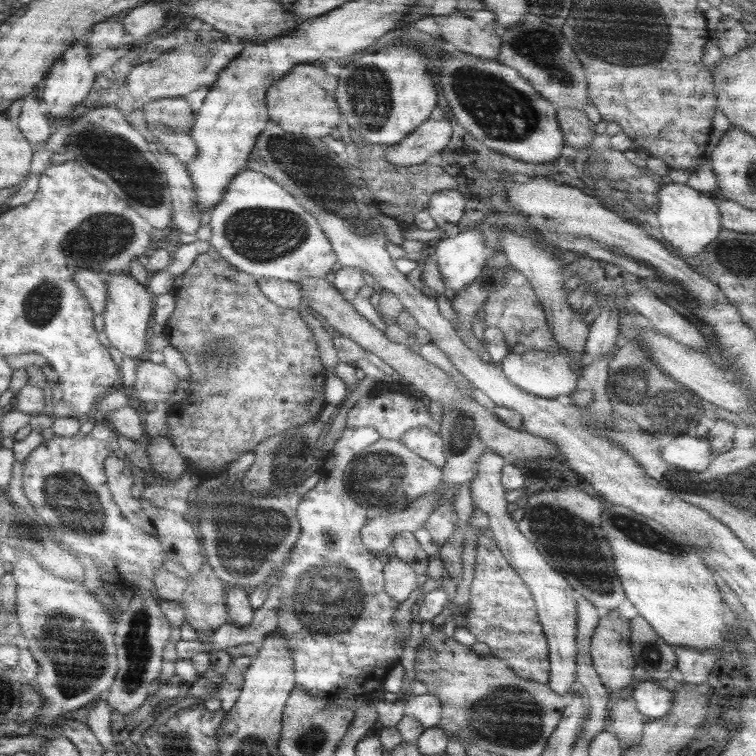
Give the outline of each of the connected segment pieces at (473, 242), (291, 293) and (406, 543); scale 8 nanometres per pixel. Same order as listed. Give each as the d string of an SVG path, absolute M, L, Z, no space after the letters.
M458 230L450 233L445 240L440 240L430 261L435 264L435 270L440 273L446 289L458 294L480 277L486 263L487 246L484 235L478 230Z
M260 278L257 284L264 297L282 308L299 310L300 304L303 303L301 287L294 282L278 278Z
M399 532L395 536L390 552L402 562L407 562L417 575L427 574L429 554L420 547L413 532Z

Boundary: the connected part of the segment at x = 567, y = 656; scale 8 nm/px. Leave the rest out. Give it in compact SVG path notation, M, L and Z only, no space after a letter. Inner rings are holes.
M484 449L476 459L475 475L469 482L472 501L478 510L482 510L489 518L488 529L494 534L497 547L501 550L508 564L518 573L522 582L528 587L537 610L539 623L542 625L549 648L550 676L547 686L554 694L566 697L576 686L575 672L577 663L577 599L581 596L569 582L550 563L540 556L538 549L528 540L512 521L508 513L506 490L501 483L501 470L505 460L490 449Z

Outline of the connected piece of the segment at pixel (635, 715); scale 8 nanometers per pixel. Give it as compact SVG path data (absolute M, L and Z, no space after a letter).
M631 699L618 700L608 710L608 732L613 733L622 743L623 748L630 748L639 741L647 719L636 710Z

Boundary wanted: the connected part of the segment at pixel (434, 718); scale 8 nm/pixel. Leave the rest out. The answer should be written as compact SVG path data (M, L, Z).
M406 694L401 697L404 702L404 715L416 720L426 730L437 727L441 718L441 706L438 698L432 694L416 696Z

